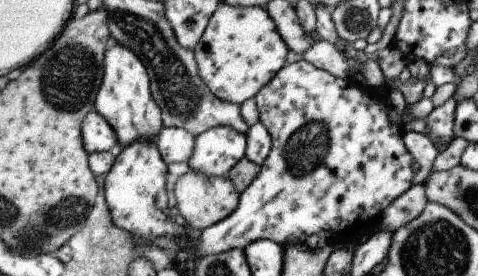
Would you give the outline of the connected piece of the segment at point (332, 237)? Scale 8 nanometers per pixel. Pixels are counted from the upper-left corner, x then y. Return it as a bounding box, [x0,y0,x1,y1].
[196,59,416,255]

